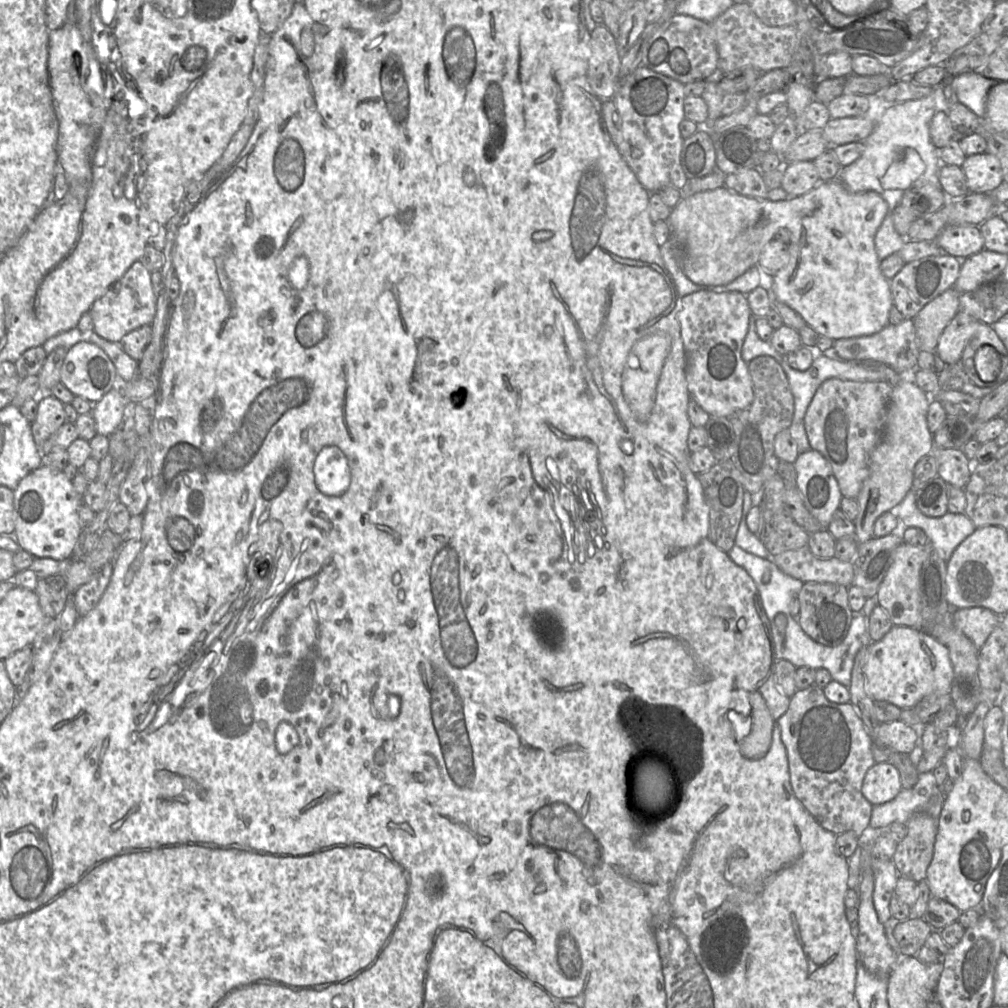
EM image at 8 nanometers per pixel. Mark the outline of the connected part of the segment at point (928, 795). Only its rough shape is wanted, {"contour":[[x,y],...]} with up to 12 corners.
{"contour":[[933,772],[919,774],[903,789],[872,807],[871,827],[906,824],[942,794]]}

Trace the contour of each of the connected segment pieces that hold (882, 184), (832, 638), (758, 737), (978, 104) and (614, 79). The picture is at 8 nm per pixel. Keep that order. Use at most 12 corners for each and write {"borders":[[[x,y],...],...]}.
{"borders":[[[943,83],[906,102],[873,98],[879,121],[839,179],[888,205],[880,260],[906,242],[893,211],[915,187],[942,189],[930,123]],[[805,582],[798,623],[817,643],[836,646],[853,611],[848,587]],[[759,691],[748,694],[751,730],[739,739],[742,755],[764,757],[773,719]],[[979,71],[949,77],[958,101],[984,119],[989,90],[1000,81]],[[605,25],[590,35],[588,82],[612,99],[622,54]]]}

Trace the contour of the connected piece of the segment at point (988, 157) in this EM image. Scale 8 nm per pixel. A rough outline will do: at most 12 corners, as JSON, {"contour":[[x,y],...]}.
{"contour":[[966,156],[961,168],[970,193],[991,193],[1003,182],[998,158]]}

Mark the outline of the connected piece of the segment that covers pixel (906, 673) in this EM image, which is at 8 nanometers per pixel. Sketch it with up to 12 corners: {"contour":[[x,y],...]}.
{"contour":[[896,625],[868,645],[874,701],[913,708],[949,694],[945,645]]}

